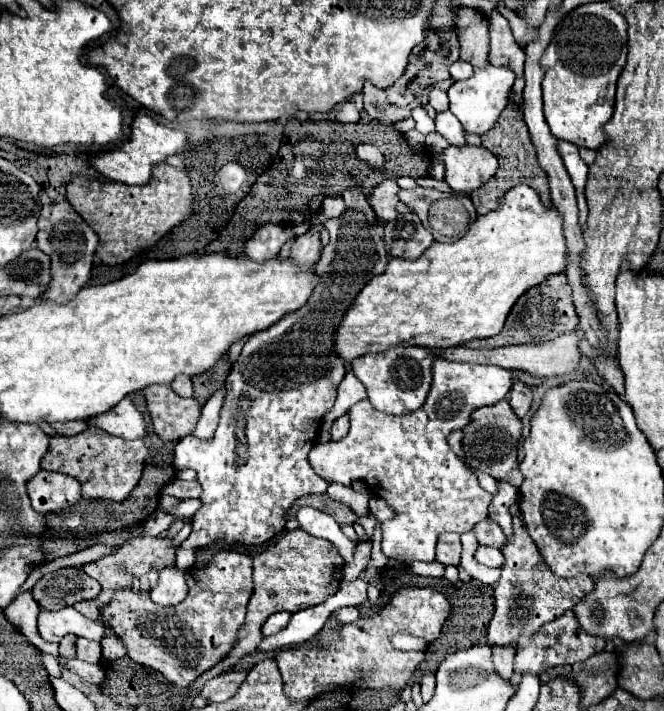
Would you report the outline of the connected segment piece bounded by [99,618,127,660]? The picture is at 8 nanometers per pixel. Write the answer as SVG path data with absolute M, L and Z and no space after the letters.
M101 618L99 622L105 626L105 638L101 640L101 648L103 648L103 658L105 660L119 660L127 656L127 648L123 646L121 638L115 634L115 630L111 626L107 626Z

